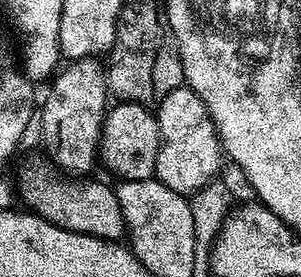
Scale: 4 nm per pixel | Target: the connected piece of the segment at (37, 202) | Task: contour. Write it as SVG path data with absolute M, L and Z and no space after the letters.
M46 157L31 158L19 170L19 194L17 190L17 198L24 202L22 205L26 207L32 214L38 214L39 217L49 220L53 224L57 224L66 230L73 232L81 232L89 236L97 236L98 238L109 238L119 240L124 237L125 227L123 217L121 216L121 204L117 204L117 196L115 190L110 186L107 187L103 182L90 182L92 179L87 176L64 176L59 166L52 164Z

